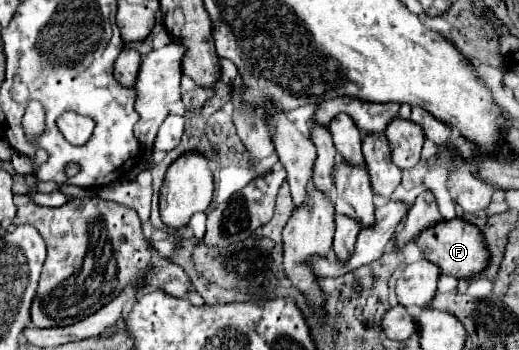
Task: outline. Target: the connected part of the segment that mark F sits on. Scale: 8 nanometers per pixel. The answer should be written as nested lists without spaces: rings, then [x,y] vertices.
[[[459,217],[437,223],[437,227],[433,227],[433,231],[425,231],[425,235],[421,235],[421,239],[417,239],[417,245],[421,247],[425,259],[429,259],[431,263],[437,263],[441,267],[443,275],[451,275],[457,279],[469,279],[469,277],[479,275],[483,269],[489,267],[489,259],[491,259],[489,247],[485,243],[485,235],[479,231],[479,227],[475,227],[473,223],[467,223]]]

